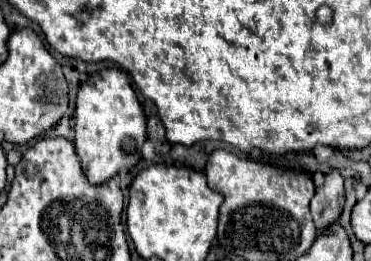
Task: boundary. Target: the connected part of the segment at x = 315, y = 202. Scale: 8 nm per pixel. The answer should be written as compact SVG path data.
M339 172L325 174L323 184L317 188L311 200L311 214L319 232L339 222L343 204L345 204L345 188L343 188L341 174Z

